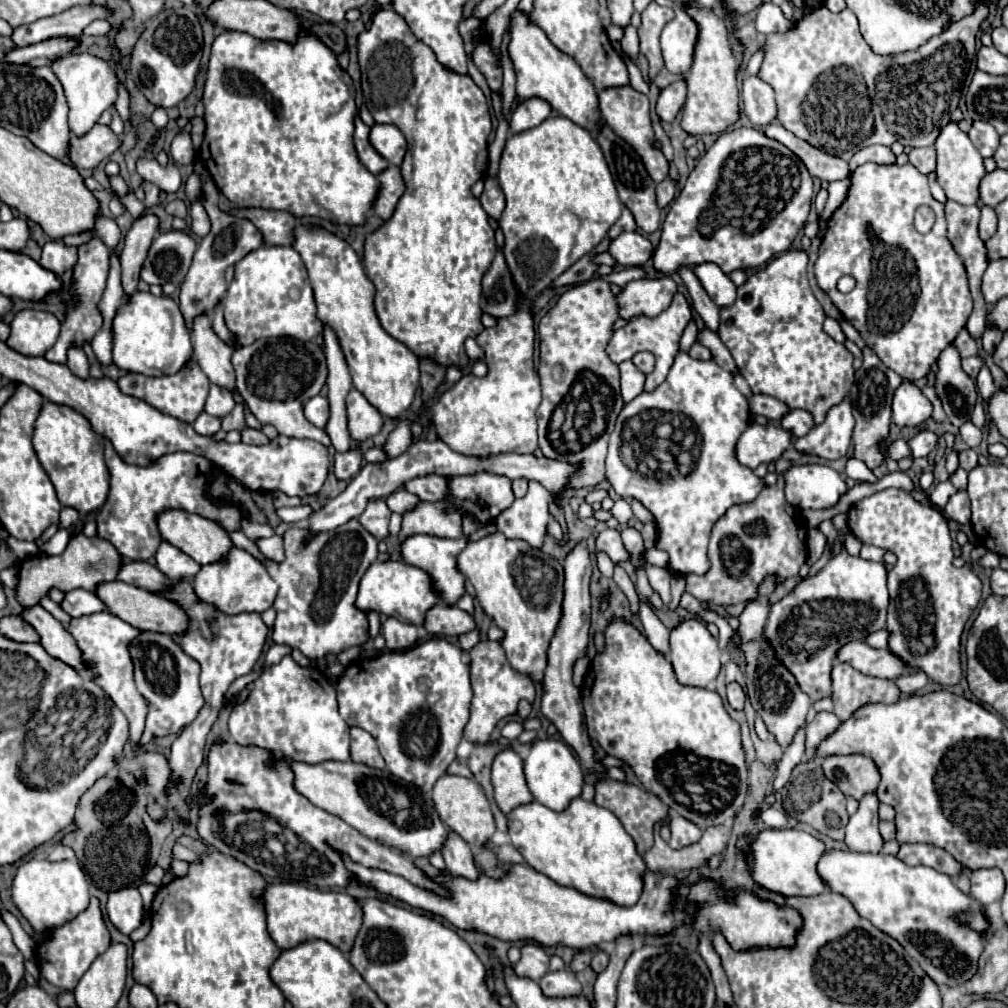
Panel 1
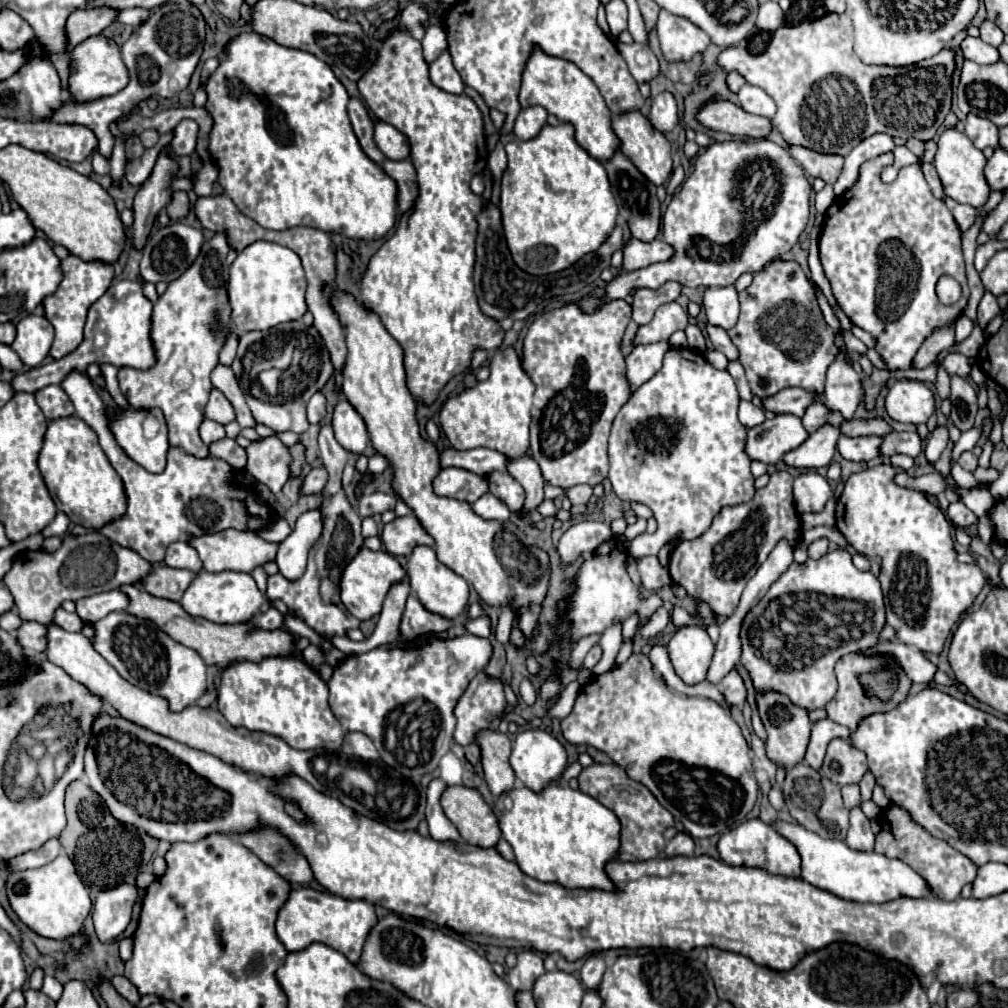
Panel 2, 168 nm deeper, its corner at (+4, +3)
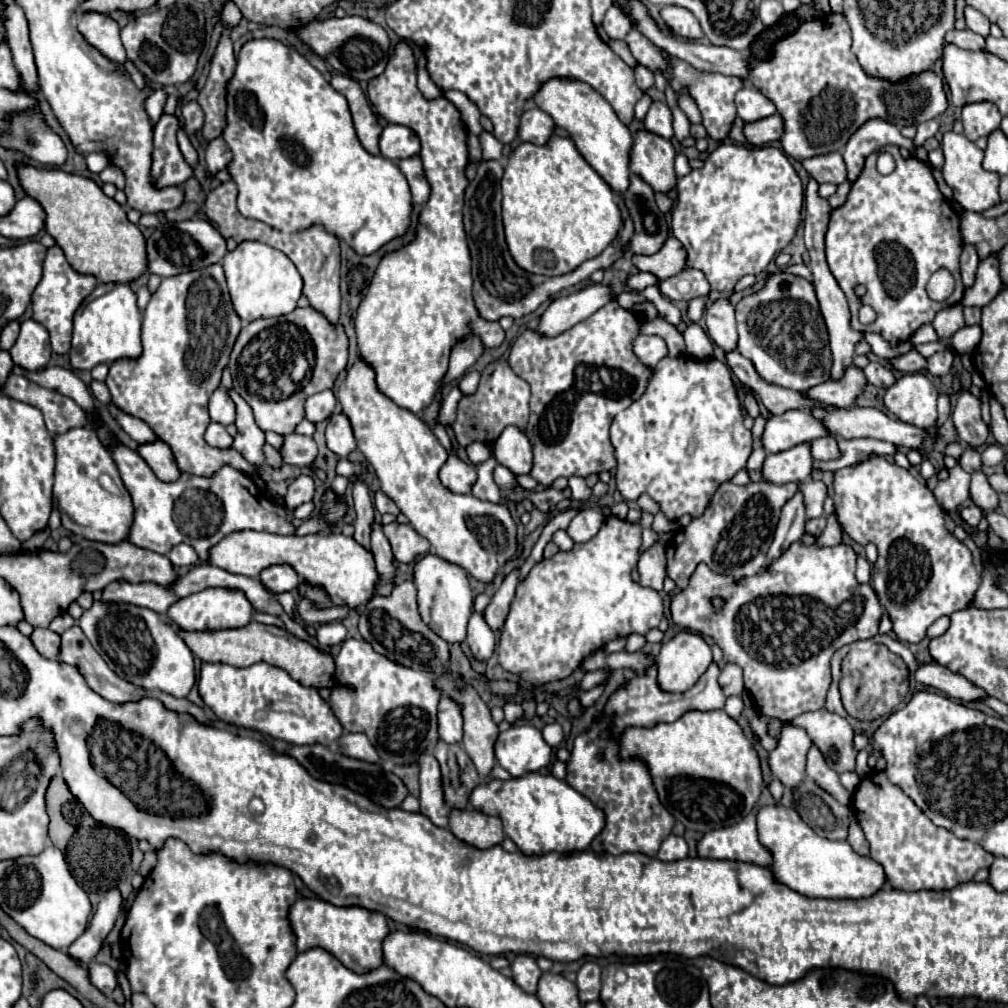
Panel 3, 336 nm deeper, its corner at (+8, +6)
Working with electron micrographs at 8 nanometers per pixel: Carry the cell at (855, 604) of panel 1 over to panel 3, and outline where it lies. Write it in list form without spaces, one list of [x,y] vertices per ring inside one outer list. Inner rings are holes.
[[[792,543],[790,549],[778,559],[774,561],[772,565],[768,565],[766,571],[758,573],[758,575],[752,575],[752,577],[746,577],[738,583],[734,583],[732,577],[728,575],[718,575],[714,571],[710,571],[706,565],[698,565],[688,587],[684,591],[680,591],[678,595],[674,595],[672,599],[672,619],[676,625],[680,625],[682,629],[688,629],[688,631],[696,631],[696,633],[702,633],[702,635],[710,635],[722,649],[724,653],[724,663],[736,663],[742,667],[744,671],[744,685],[746,689],[752,693],[754,697],[754,703],[756,703],[756,709],[760,715],[764,717],[776,717],[776,719],[794,719],[798,717],[800,713],[806,713],[806,711],[816,711],[816,709],[822,709],[824,703],[826,703],[826,693],[828,693],[828,687],[830,687],[830,657],[834,655],[834,651],[838,651],[840,647],[844,645],[850,645],[854,641],[860,641],[860,639],[870,639],[874,635],[878,635],[878,623],[880,623],[880,617],[882,617],[882,607],[878,603],[878,597],[874,593],[874,589],[870,587],[870,583],[858,583],[856,577],[854,577],[854,569],[856,569],[856,553],[852,551],[852,547],[848,545],[836,545],[836,547],[816,547],[816,545],[802,545],[802,543]],[[712,597],[724,597],[726,599],[726,607],[722,613],[714,613],[712,605],[710,605],[710,599]]]

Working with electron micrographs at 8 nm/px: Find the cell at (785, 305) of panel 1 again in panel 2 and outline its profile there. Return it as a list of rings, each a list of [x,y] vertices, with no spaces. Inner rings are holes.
[[[784,260],[770,262],[762,272],[754,274],[754,282],[750,284],[750,288],[740,292],[740,306],[742,310],[738,324],[728,332],[728,336],[740,350],[740,364],[746,370],[752,394],[764,400],[788,386],[798,386],[822,394],[826,382],[826,368],[830,366],[830,360],[834,360],[834,332],[824,322],[812,284],[802,272],[800,264]]]

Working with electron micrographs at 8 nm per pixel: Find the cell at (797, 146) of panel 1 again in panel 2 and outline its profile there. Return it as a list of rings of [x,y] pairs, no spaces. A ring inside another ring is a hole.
[[[790,146],[792,156],[798,160],[806,176],[810,178],[822,178],[826,184],[834,184],[842,172],[844,158],[834,154],[818,154],[802,146]]]

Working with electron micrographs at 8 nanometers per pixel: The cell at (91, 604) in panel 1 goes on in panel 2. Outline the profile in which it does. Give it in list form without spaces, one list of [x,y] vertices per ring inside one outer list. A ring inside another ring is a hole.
[[[120,590],[100,592],[100,594],[94,594],[94,596],[88,596],[86,600],[78,600],[76,602],[76,614],[84,622],[94,622],[94,620],[104,618],[110,612],[126,610],[128,602],[130,602],[130,598]]]

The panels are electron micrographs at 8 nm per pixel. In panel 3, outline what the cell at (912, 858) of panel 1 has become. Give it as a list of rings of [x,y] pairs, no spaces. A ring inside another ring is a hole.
[[[872,771],[856,789],[854,793],[854,809],[856,809],[856,817],[858,823],[864,829],[864,835],[870,843],[870,857],[876,859],[878,863],[882,863],[888,883],[886,887],[890,889],[900,889],[900,891],[948,891],[956,885],[968,883],[972,881],[974,873],[978,869],[990,867],[994,857],[990,853],[986,853],[980,845],[970,843],[968,839],[958,839],[954,833],[936,827],[912,801],[910,797],[904,795],[904,791],[896,785],[892,785],[886,777],[886,773],[880,771]]]

